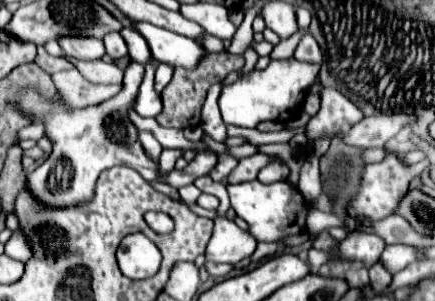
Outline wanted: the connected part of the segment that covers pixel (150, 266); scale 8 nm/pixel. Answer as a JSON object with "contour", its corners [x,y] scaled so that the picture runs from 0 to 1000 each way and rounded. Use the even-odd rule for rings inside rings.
{"contour":[[[297,777],[274,811],[269,870],[292,924],[333,930],[361,910],[370,884],[370,837],[338,784]]]}

